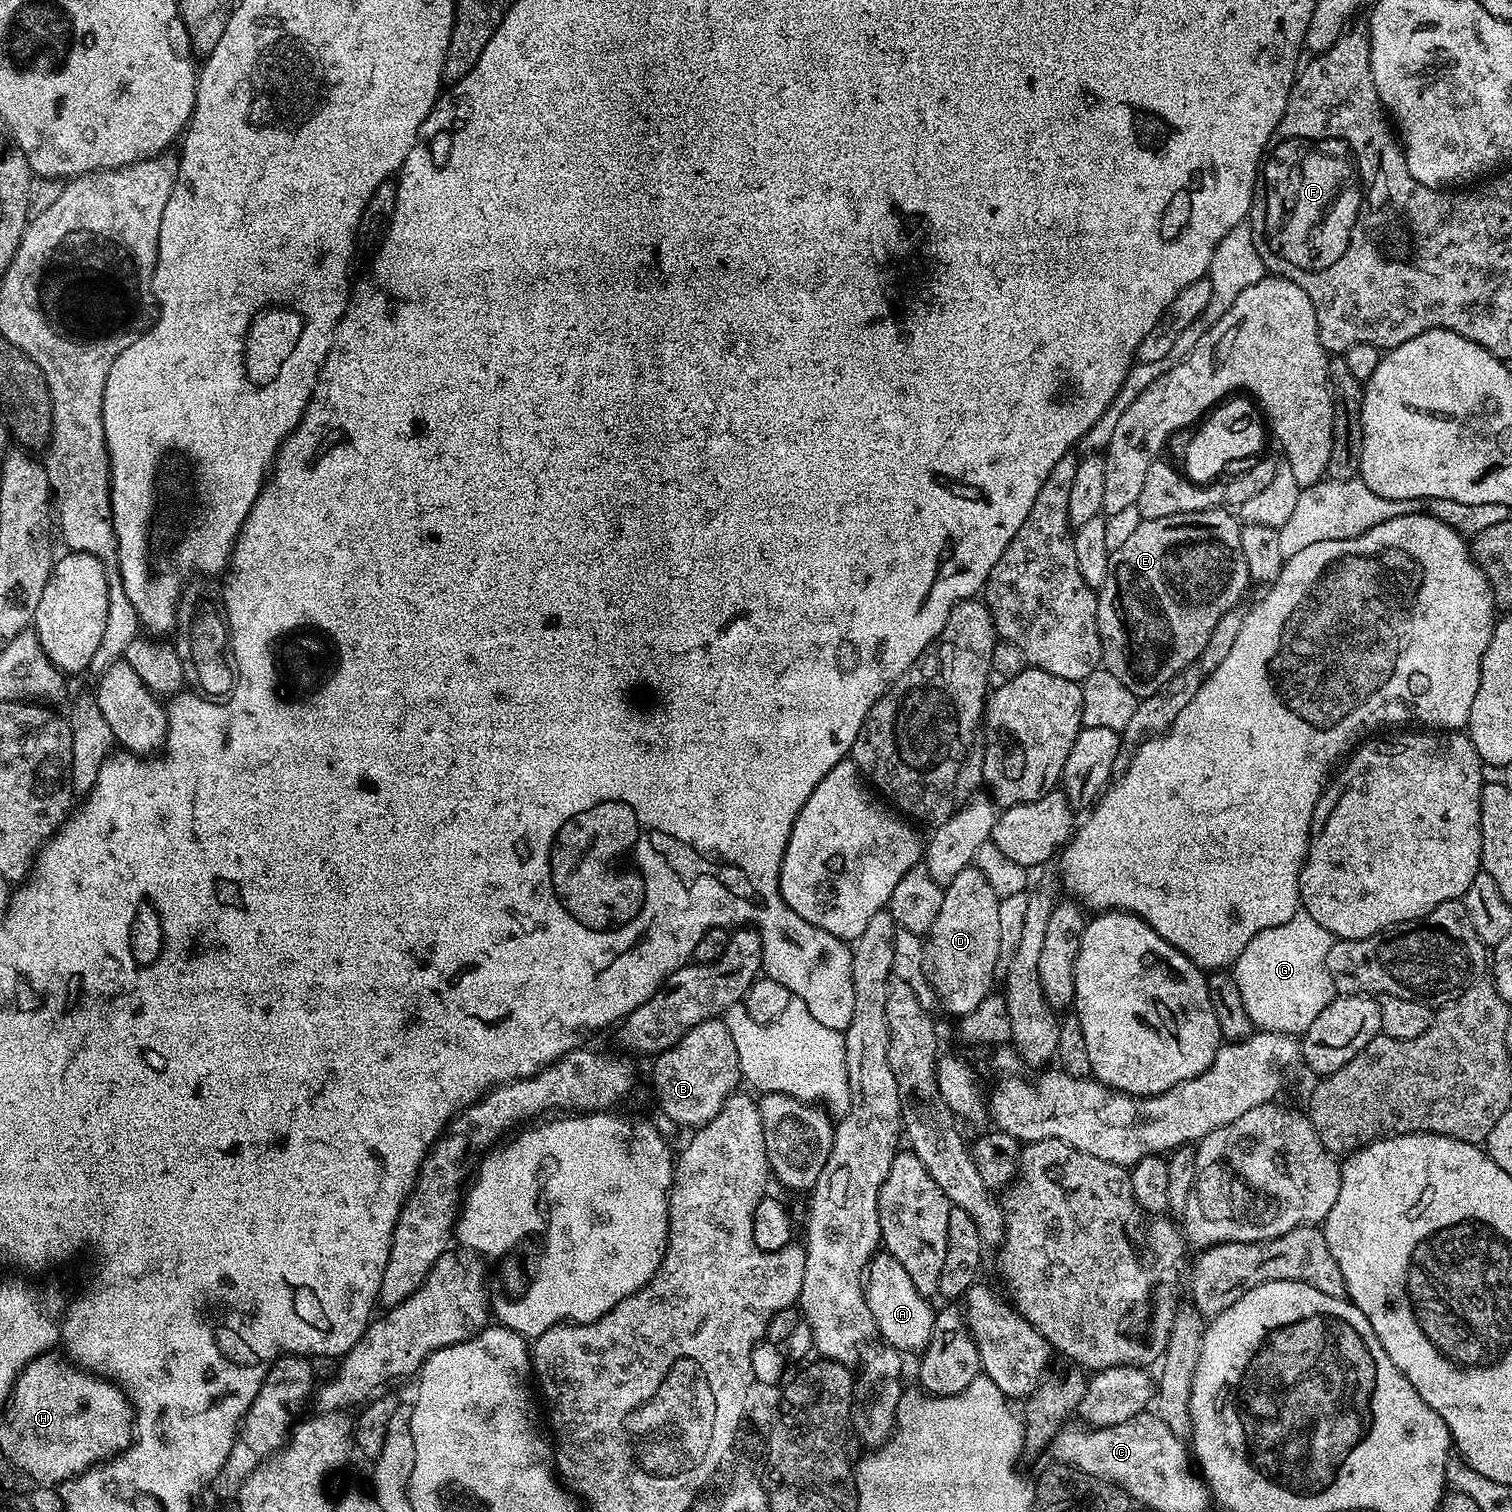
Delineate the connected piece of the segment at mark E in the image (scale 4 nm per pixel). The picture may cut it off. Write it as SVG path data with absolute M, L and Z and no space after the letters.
M1219 507L1141 520L1138 530L1134 530L1122 546L1108 553L1105 580L1096 597L1102 667L1138 698L1162 691L1180 672L1193 667L1202 650L1206 650L1218 618L1233 611L1250 587L1246 558L1242 558L1240 545L1241 521L1231 511L1224 511L1228 510Z

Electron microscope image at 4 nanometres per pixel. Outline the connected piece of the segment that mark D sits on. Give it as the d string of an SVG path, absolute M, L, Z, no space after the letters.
M969 866L944 888L942 910L934 918L934 926L926 933L924 946L924 971L928 974L930 986L936 991L939 1007L945 1008L953 1018L959 1018L978 1010L982 998L993 991L992 979L996 976L996 963L1002 960L1000 931L998 930L998 906L1000 898L987 881L986 875L975 866Z

